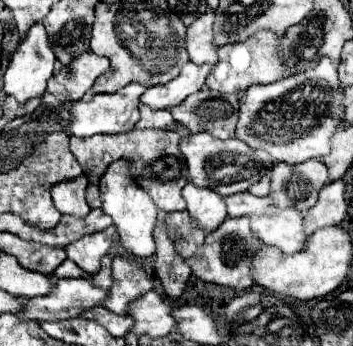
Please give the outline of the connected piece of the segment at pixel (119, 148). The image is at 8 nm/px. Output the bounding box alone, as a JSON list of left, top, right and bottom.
[70,129,188,213]

